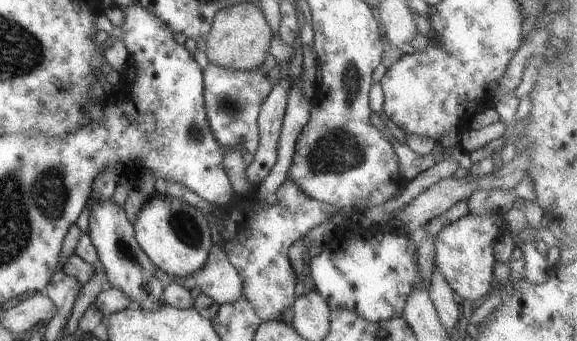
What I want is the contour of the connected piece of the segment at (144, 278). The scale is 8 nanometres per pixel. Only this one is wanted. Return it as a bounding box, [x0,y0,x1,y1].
[86,198,165,311]

